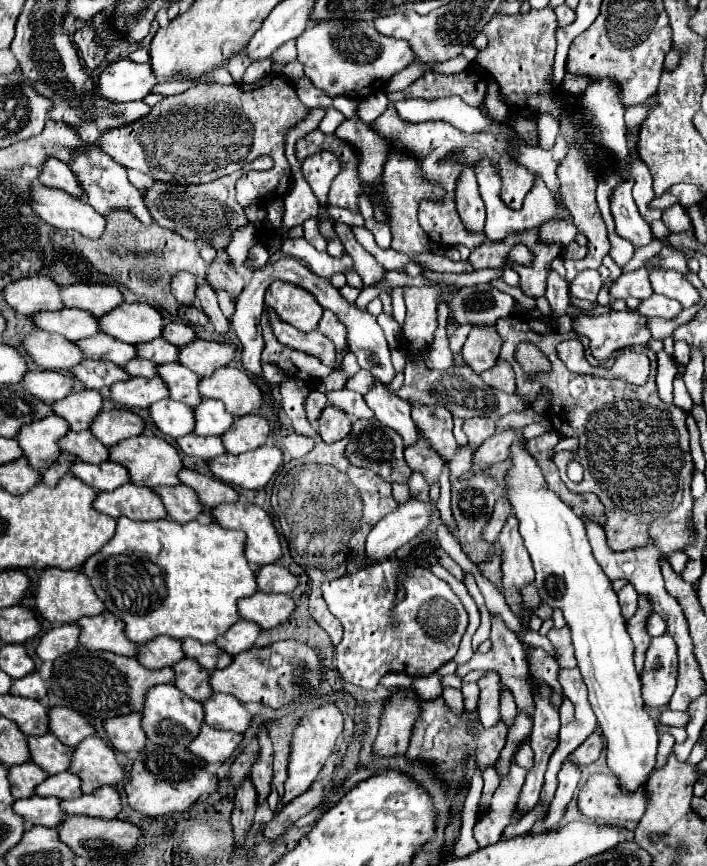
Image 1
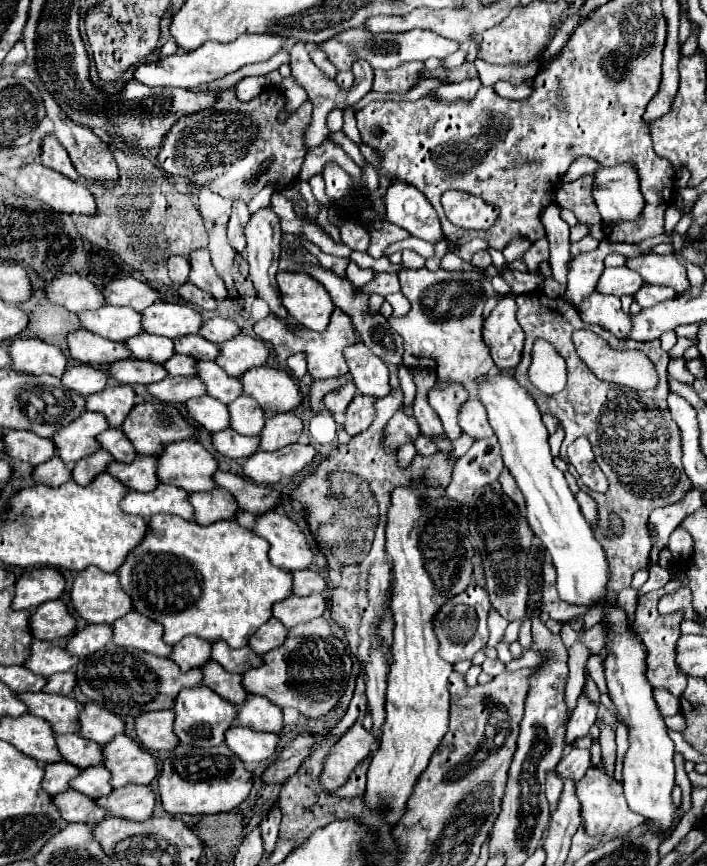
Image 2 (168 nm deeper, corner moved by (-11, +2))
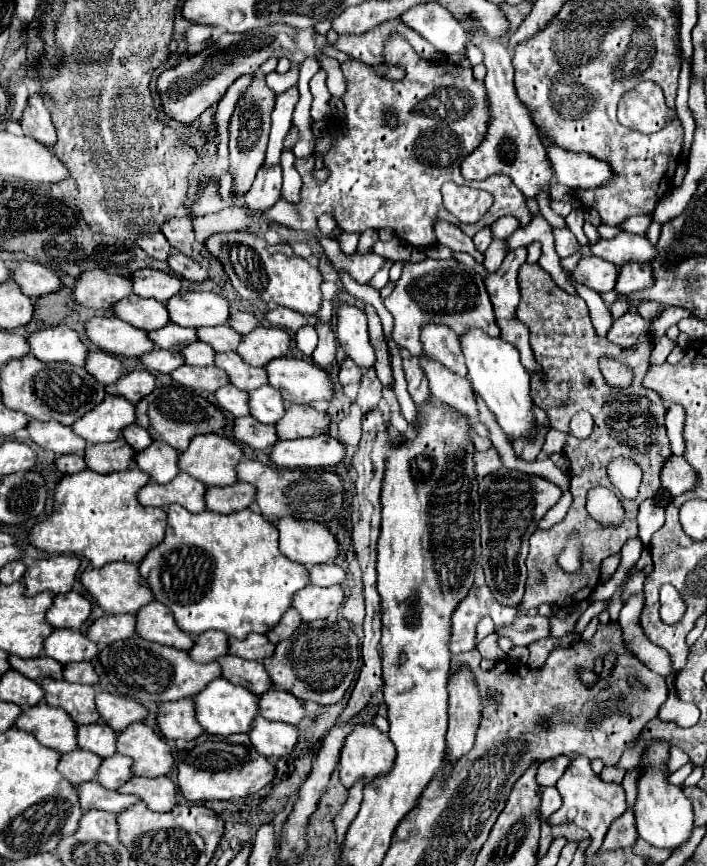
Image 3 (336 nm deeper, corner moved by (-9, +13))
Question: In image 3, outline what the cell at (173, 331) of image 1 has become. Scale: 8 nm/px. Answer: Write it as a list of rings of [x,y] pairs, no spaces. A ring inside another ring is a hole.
[[[237,311],[237,313],[231,313],[229,315],[229,323],[227,323],[231,329],[235,329],[237,333],[245,335],[249,331],[253,331],[257,327],[257,319],[251,315],[251,313],[245,313],[245,311]]]

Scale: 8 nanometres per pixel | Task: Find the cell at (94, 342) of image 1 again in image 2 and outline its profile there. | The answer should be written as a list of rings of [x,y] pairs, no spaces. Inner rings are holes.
[[[139,334],[127,340],[131,346],[133,358],[151,360],[151,362],[167,362],[175,354],[175,344],[171,338],[155,336],[155,334]]]

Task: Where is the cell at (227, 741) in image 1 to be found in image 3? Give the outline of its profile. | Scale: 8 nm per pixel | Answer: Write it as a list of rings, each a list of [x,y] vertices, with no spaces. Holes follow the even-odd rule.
[[[257,717],[253,721],[251,731],[247,733],[257,753],[265,757],[283,757],[293,751],[293,745],[297,743],[297,727],[285,725],[285,723],[273,723],[263,717]]]

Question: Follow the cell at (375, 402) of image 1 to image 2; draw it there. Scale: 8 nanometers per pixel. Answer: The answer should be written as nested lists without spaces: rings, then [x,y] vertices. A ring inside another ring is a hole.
[[[355,342],[343,350],[349,374],[361,394],[371,394],[383,398],[391,392],[389,370],[379,356],[375,356],[363,342]]]

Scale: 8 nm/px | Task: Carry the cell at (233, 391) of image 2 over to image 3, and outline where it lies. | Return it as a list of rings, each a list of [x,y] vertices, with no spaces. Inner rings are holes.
[[[217,353],[215,365],[229,375],[231,385],[235,385],[243,391],[251,391],[251,389],[257,389],[267,383],[265,369],[247,365],[237,353]]]

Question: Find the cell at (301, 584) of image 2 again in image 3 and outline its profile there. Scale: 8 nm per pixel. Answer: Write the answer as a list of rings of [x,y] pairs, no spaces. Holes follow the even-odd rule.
[[[323,563],[323,565],[313,565],[307,569],[309,579],[313,585],[319,587],[329,587],[329,585],[341,585],[347,579],[347,573],[335,565],[335,563]]]

